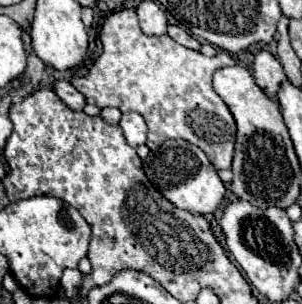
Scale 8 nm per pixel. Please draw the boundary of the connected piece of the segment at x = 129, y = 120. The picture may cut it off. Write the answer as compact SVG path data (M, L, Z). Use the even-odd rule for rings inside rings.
M123 113L119 125L125 131L125 139L131 147L143 145L147 141L147 123L139 113Z

